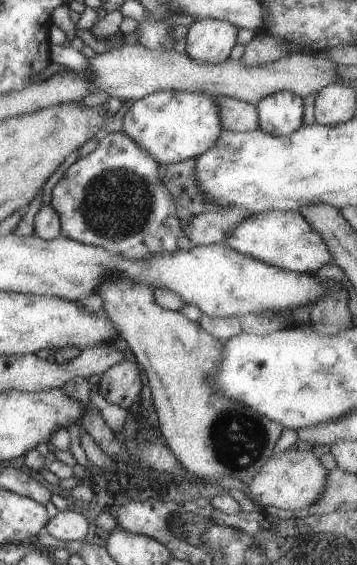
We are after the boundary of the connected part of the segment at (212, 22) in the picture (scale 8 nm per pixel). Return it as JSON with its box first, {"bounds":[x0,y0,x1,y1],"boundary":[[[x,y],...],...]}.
{"bounds":[183,19,239,65],"boundary":[[[200,19],[199,21],[194,21],[184,37],[185,49],[183,53],[187,57],[195,59],[195,61],[217,65],[217,63],[221,63],[221,61],[229,58],[229,51],[236,44],[237,31],[239,31],[238,27],[233,27],[231,23],[227,23],[226,21],[216,19]]]}

